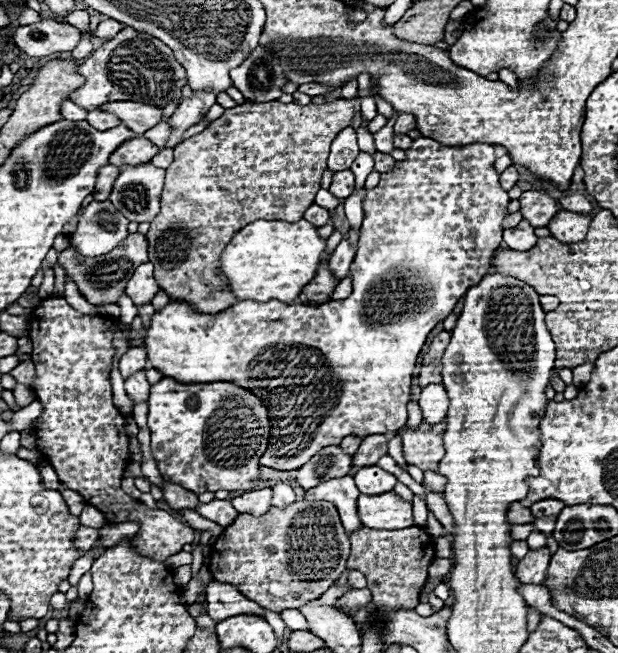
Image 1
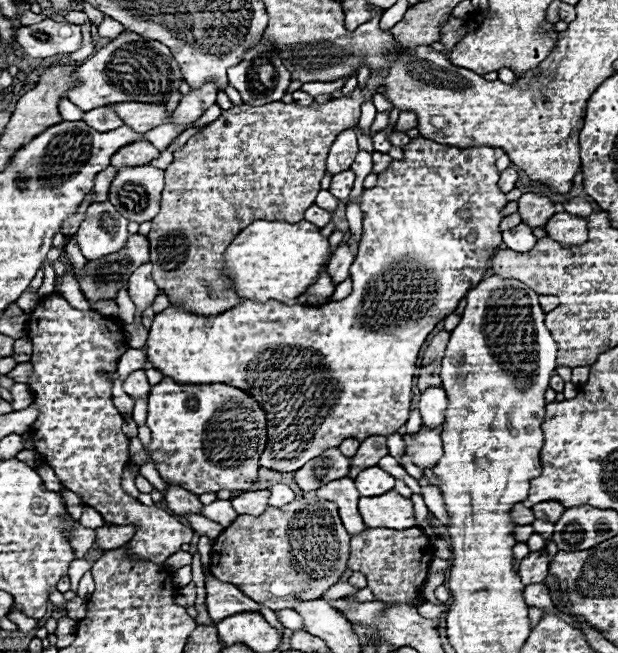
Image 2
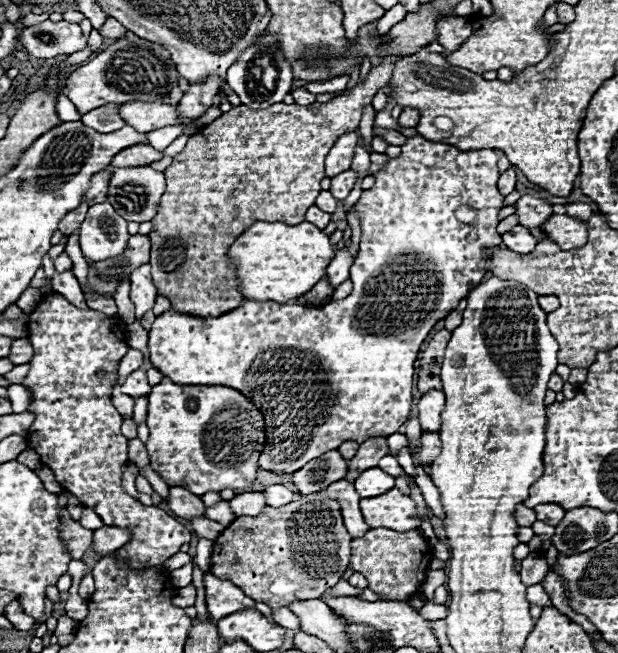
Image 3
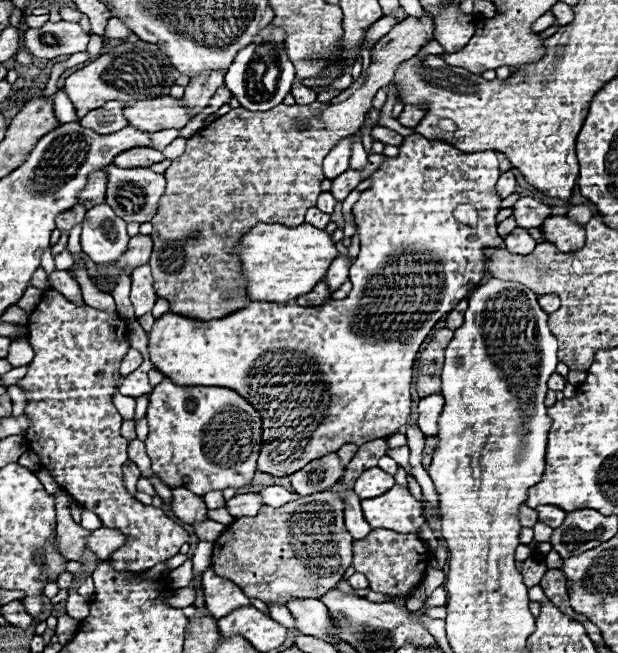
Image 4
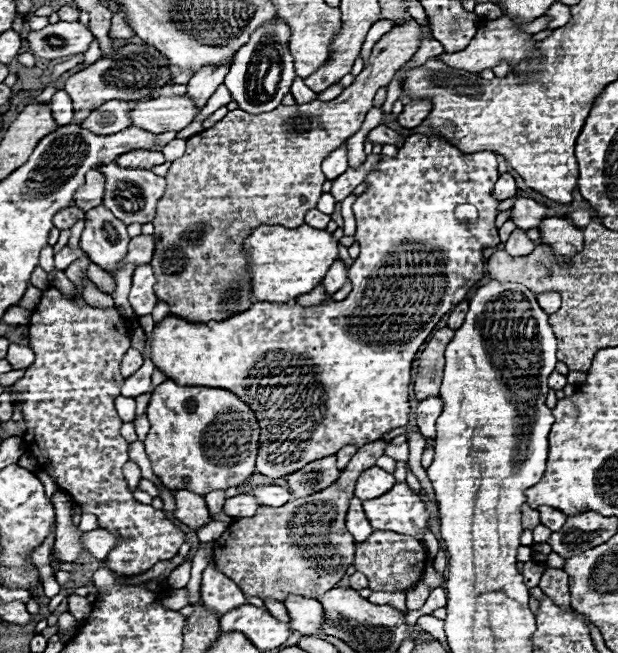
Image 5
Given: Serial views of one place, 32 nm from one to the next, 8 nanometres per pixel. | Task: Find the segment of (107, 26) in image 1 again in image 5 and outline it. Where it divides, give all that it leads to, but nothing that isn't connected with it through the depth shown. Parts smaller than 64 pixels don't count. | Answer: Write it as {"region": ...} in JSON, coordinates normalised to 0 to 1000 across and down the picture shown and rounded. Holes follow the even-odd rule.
{"region":[[[184,21],[181,28],[181,40],[178,40],[178,58],[197,58],[197,61],[207,61],[220,55],[220,49],[207,40],[204,34],[204,25],[201,21]]]}

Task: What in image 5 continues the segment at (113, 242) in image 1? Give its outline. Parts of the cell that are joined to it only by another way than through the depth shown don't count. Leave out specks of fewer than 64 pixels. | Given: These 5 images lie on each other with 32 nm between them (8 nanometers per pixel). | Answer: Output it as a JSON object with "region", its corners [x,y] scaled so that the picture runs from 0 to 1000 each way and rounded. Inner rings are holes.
{"region":[[[149,319],[139,325],[139,349],[129,364],[129,380],[152,404],[181,417],[204,395],[207,358],[197,337],[184,334],[172,319]]]}

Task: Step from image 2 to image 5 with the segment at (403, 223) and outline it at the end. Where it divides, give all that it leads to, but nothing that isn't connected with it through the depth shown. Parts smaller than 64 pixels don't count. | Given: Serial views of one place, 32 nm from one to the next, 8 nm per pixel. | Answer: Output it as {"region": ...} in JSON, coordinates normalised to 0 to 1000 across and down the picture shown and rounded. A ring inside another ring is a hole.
{"region":[[[667,205],[657,211],[654,224],[644,230],[641,239],[615,239],[615,248],[605,254],[605,260],[592,270],[592,291],[589,297],[573,309],[570,322],[576,331],[576,368],[583,374],[583,392],[579,398],[566,407],[566,420],[573,420],[573,444],[560,459],[550,462],[531,462],[518,469],[482,469],[482,466],[437,466],[437,462],[414,462],[405,475],[392,478],[388,484],[379,484],[362,493],[337,493],[337,496],[307,496],[288,484],[269,484],[262,496],[256,496],[246,508],[246,554],[252,564],[259,564],[275,582],[285,588],[327,588],[337,594],[362,594],[375,603],[382,603],[395,619],[401,619],[417,643],[421,652],[421,677],[489,677],[498,674],[502,680],[502,708],[537,698],[557,683],[589,683],[595,677],[615,674],[625,662],[657,652],[660,649],[660,634],[663,634],[663,619],[660,619],[660,588],[663,588],[663,564],[667,551],[676,539],[676,533],[686,527],[706,493],[725,481],[738,466],[744,466],[761,441],[783,423],[783,383],[790,377],[806,377],[806,352],[799,349],[799,334],[803,334],[803,319],[806,309],[796,300],[796,288],[806,276],[806,260],[803,260],[803,236],[799,233],[767,233],[767,236],[751,236],[738,224],[731,224],[725,214],[712,208],[686,208],[686,205]],[[741,312],[767,312],[773,319],[773,337],[767,343],[748,343],[738,331],[735,322]]]}

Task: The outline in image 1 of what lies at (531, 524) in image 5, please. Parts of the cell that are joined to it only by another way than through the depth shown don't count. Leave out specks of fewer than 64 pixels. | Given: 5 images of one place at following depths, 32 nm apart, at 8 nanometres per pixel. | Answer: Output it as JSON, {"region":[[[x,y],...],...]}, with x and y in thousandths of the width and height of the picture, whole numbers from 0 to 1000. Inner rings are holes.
{"region":[[[835,769],[835,772],[828,772],[825,775],[825,799],[828,802],[858,802],[861,799],[861,784],[858,784],[858,778],[848,778],[841,769]]]}

